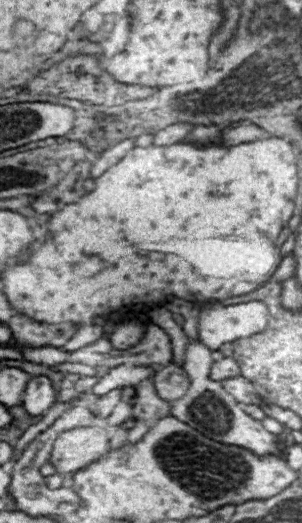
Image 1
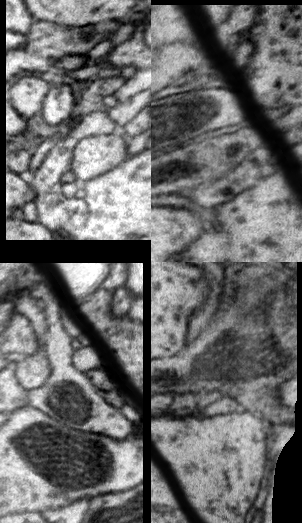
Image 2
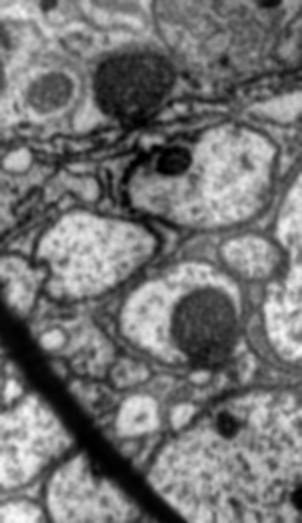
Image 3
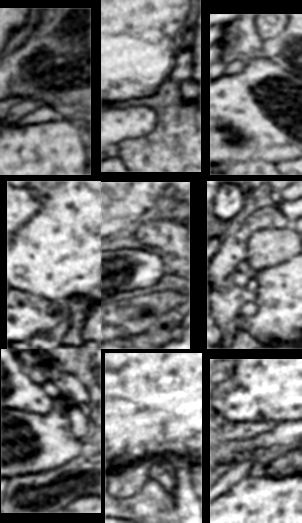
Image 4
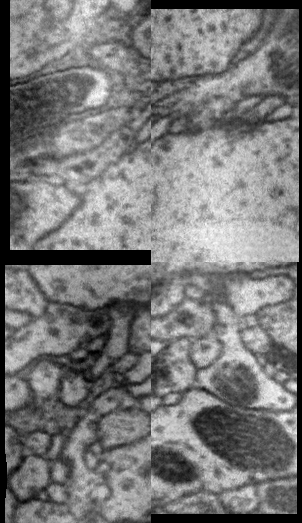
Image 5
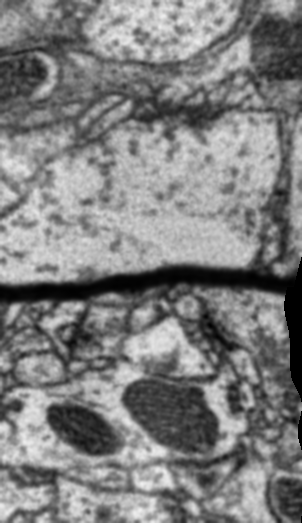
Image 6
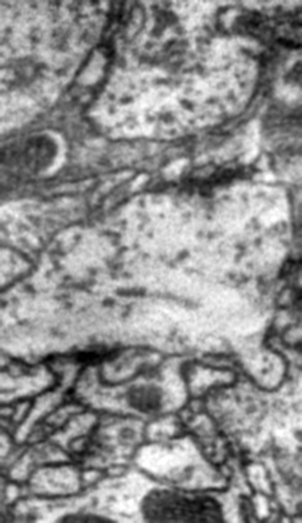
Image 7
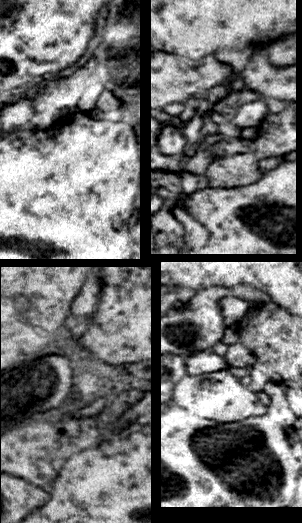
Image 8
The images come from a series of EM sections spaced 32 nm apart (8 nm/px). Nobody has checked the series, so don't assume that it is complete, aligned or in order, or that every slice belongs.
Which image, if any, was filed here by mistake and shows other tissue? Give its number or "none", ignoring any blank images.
3

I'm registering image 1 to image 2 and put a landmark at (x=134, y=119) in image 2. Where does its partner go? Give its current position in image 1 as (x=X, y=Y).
(x=112, y=413)

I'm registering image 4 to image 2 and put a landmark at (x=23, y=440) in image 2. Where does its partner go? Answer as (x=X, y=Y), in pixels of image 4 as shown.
(x=257, y=90)

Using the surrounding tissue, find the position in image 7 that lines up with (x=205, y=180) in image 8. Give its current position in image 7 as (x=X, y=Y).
(x=28, y=486)

